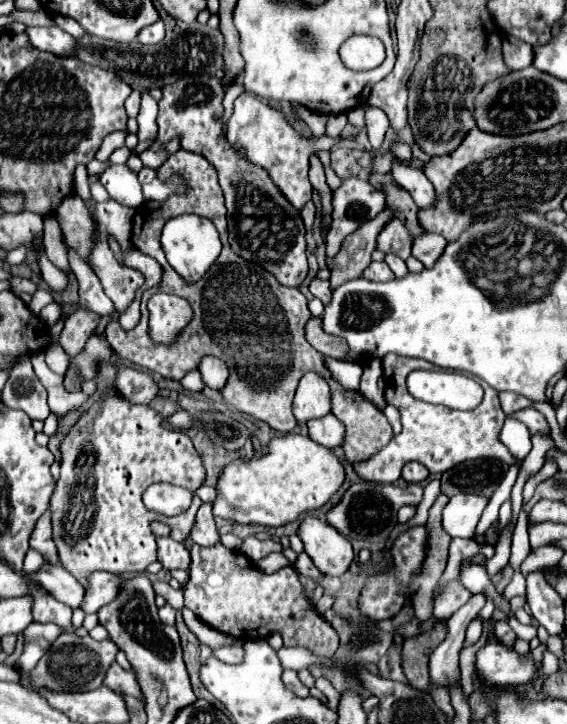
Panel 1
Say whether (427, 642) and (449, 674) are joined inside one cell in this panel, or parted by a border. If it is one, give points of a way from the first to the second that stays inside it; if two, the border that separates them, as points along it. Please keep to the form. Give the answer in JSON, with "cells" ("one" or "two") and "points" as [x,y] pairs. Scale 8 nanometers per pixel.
{"cells":"two","points":[[430,685],[429,658],[434,649],[446,638],[446,627]]}

